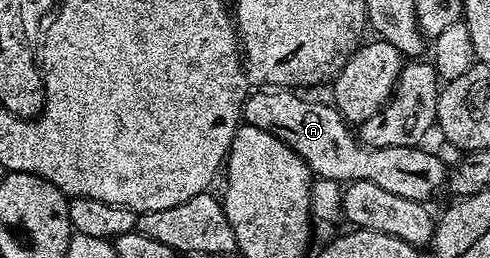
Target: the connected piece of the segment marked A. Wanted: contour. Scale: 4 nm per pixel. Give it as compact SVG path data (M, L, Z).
M258 88L247 93L246 102L242 105L242 117L245 125L255 126L272 136L276 136L292 152L296 152L310 169L311 175L328 180L336 180L343 184L351 182L371 182L384 188L384 192L392 192L392 196L404 196L404 200L416 200L429 203L429 198L448 182L448 166L445 166L432 151L422 146L397 146L396 148L372 148L363 146L358 141L355 131L351 129L345 118L334 109L329 101L309 102L306 98L297 98L290 88Z

